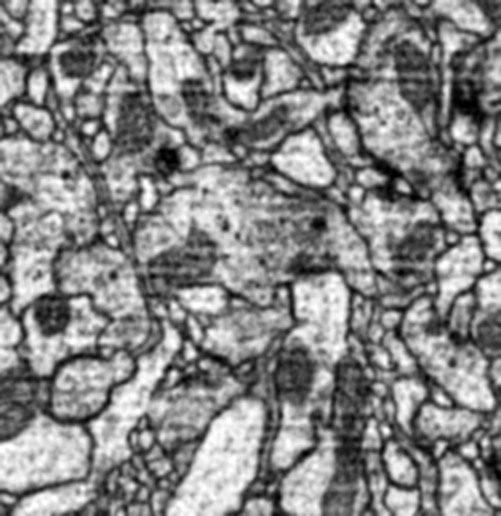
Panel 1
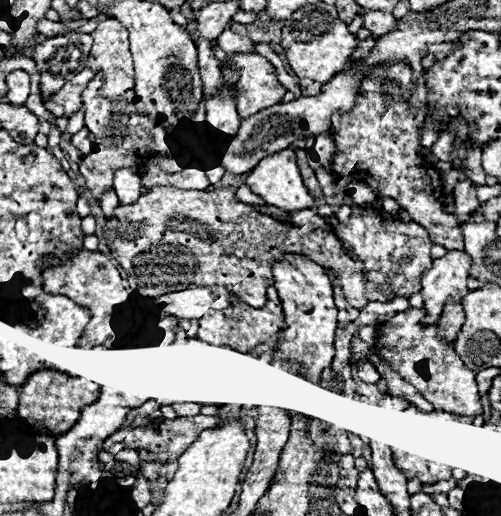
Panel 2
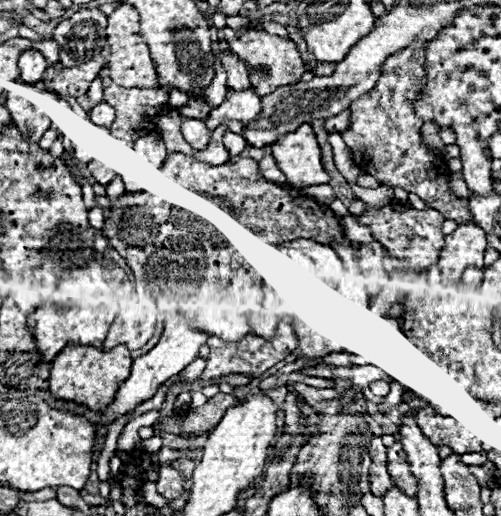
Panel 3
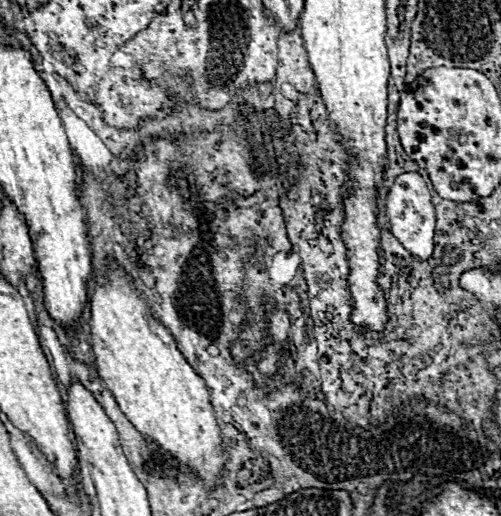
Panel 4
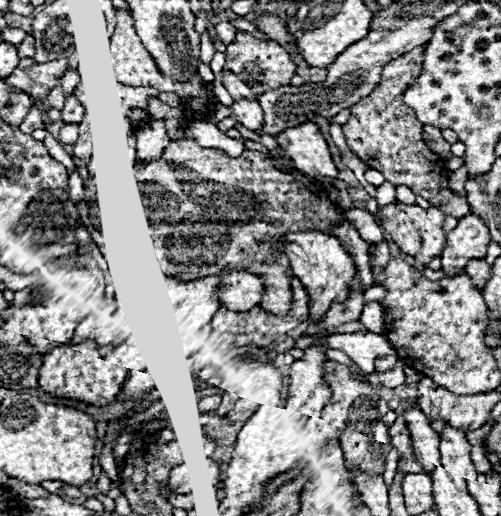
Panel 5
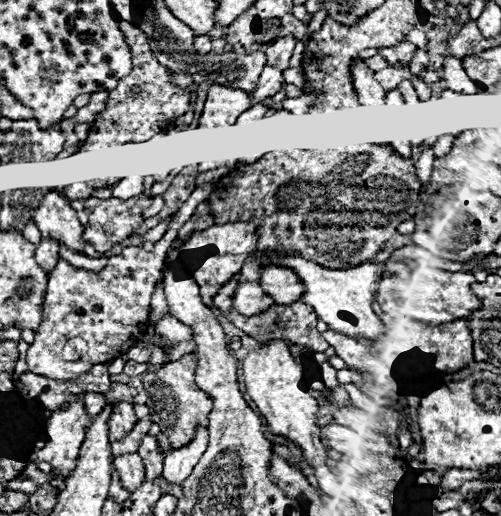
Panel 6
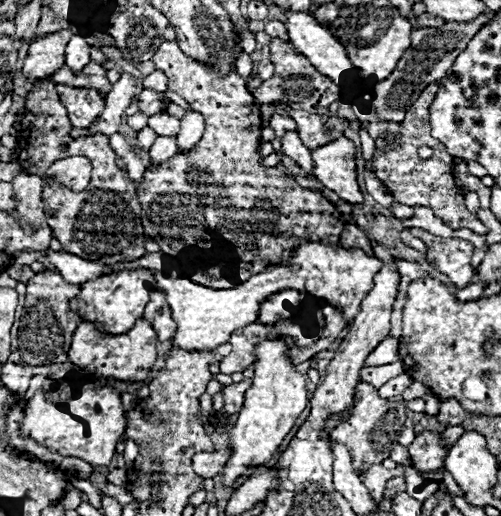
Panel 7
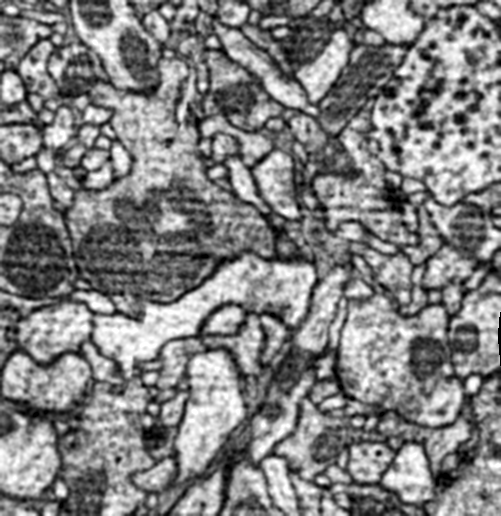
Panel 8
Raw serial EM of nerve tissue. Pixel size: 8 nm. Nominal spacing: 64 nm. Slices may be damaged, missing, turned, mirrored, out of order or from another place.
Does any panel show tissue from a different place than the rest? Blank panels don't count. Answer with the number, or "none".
4

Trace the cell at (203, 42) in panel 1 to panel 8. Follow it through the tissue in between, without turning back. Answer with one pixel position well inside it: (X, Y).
(231, 12)

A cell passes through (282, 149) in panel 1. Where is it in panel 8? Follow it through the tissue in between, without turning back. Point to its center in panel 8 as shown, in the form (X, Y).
(276, 174)

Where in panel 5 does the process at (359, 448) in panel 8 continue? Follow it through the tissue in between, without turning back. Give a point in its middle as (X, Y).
(400, 437)

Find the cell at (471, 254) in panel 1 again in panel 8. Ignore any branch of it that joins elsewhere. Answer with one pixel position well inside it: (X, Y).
(449, 265)

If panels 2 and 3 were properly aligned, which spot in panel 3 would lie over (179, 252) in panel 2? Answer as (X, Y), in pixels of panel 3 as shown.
(187, 255)

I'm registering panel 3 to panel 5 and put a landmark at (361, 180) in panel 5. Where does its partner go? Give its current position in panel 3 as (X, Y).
(353, 186)

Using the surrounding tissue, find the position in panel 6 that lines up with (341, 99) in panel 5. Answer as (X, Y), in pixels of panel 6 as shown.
(185, 68)

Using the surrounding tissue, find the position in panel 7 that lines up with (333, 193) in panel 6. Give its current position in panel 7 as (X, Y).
(225, 219)

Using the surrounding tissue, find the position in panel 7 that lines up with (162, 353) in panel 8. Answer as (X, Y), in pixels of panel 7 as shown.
(225, 337)

